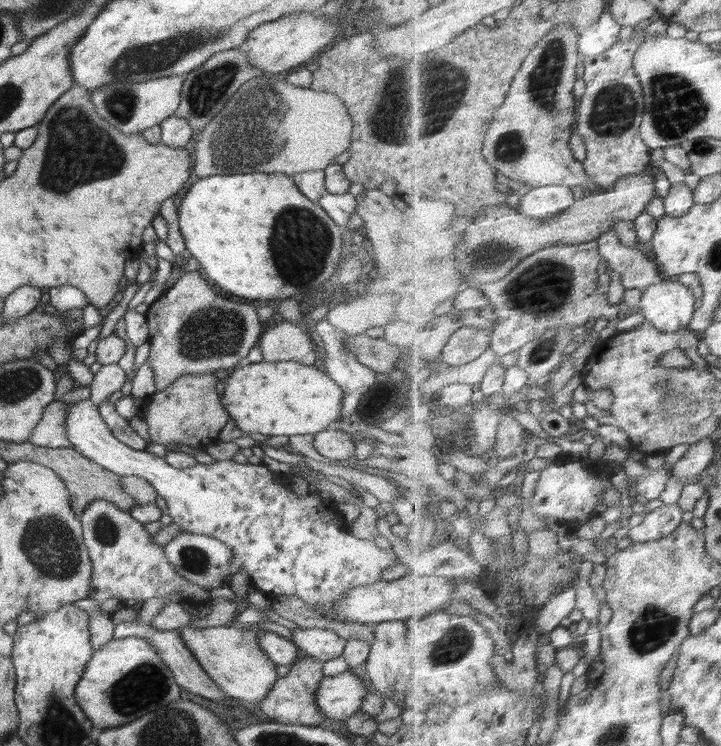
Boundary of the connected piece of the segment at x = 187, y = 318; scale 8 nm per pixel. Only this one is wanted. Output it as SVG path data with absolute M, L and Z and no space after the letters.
M184 271L182 278L162 293L145 313L150 336L146 362L154 372L157 390L164 390L183 374L214 373L241 365L261 337L261 321L256 309L219 295L197 271Z

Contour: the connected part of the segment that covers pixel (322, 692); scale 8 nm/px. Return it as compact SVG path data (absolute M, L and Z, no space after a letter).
M346 670L333 677L324 677L316 690L316 707L332 723L344 722L360 712L366 696L366 687L356 677L356 670Z

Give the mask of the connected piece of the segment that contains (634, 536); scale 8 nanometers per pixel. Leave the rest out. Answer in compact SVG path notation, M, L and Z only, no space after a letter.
M678 504L662 505L652 512L647 512L645 521L629 532L633 543L650 542L674 534L684 522L685 511Z

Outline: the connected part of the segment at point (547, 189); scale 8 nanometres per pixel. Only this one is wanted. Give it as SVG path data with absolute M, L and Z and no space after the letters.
M544 185L536 186L532 192L524 195L518 209L524 215L550 221L575 204L576 196L571 186Z

